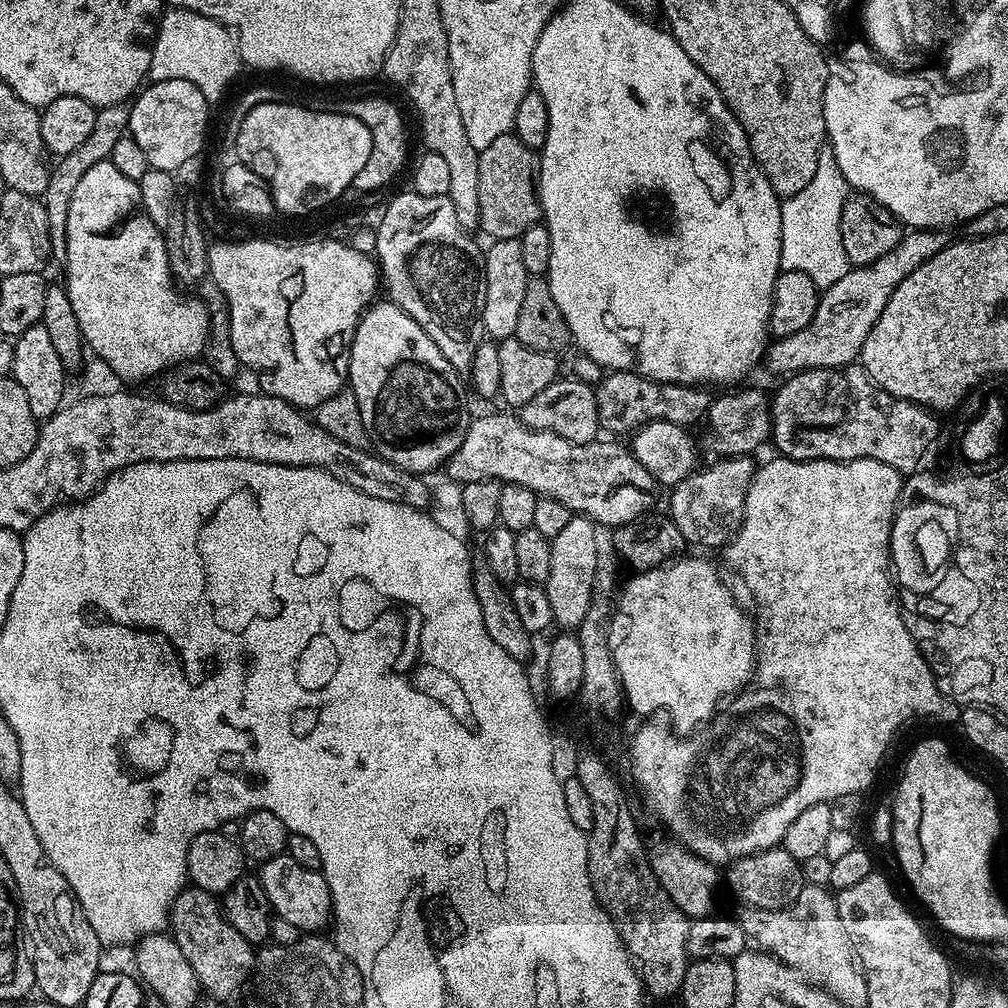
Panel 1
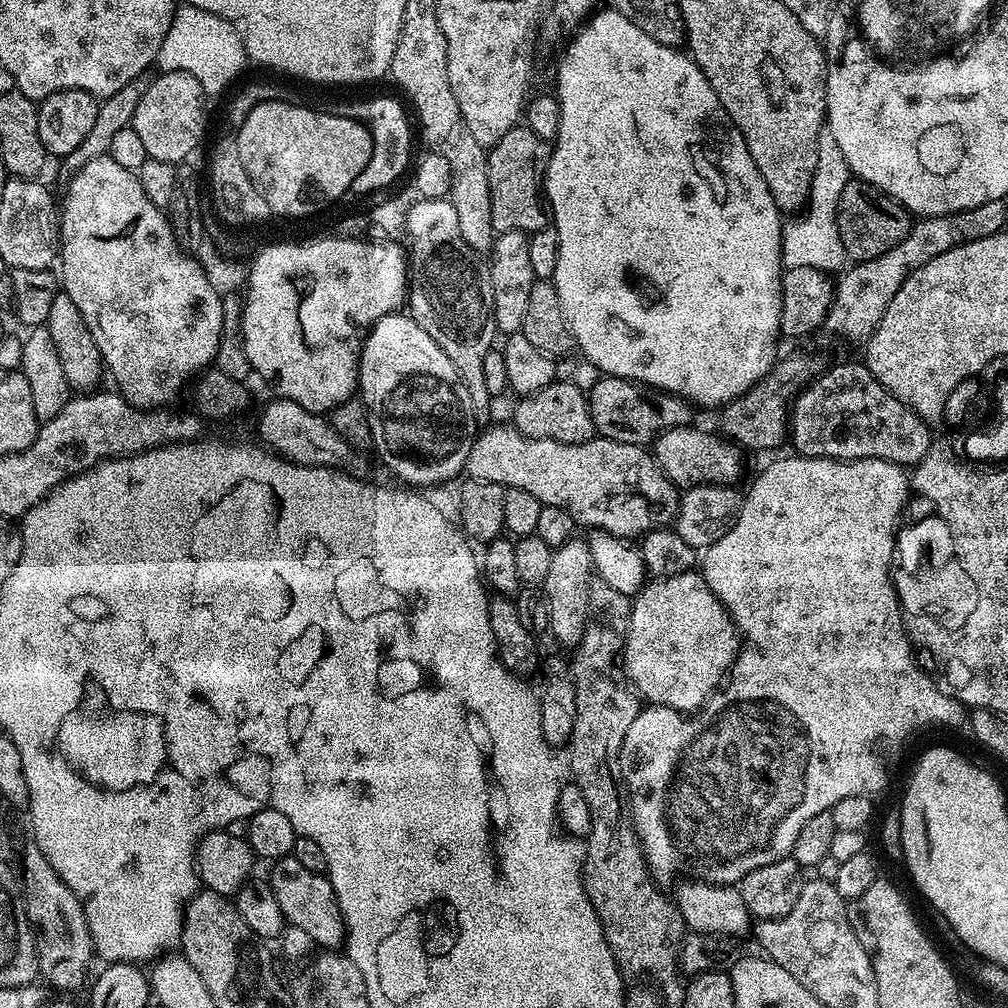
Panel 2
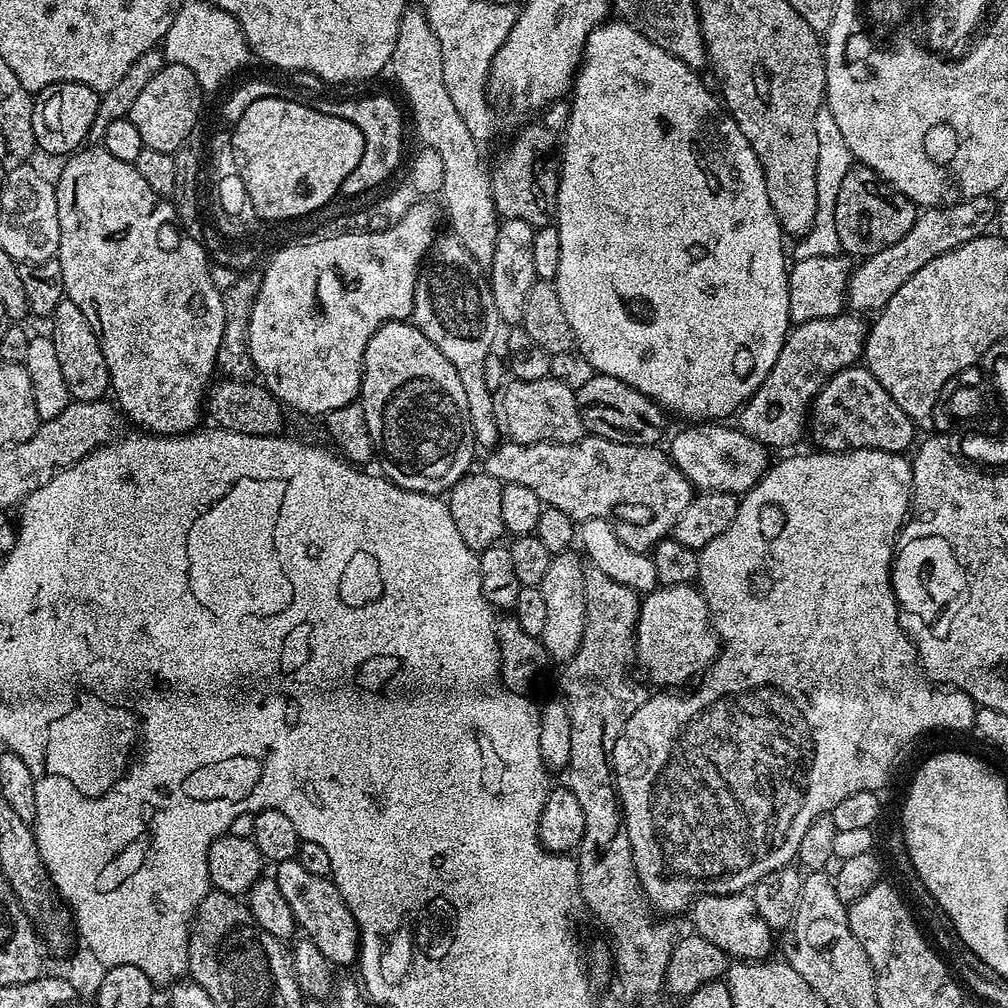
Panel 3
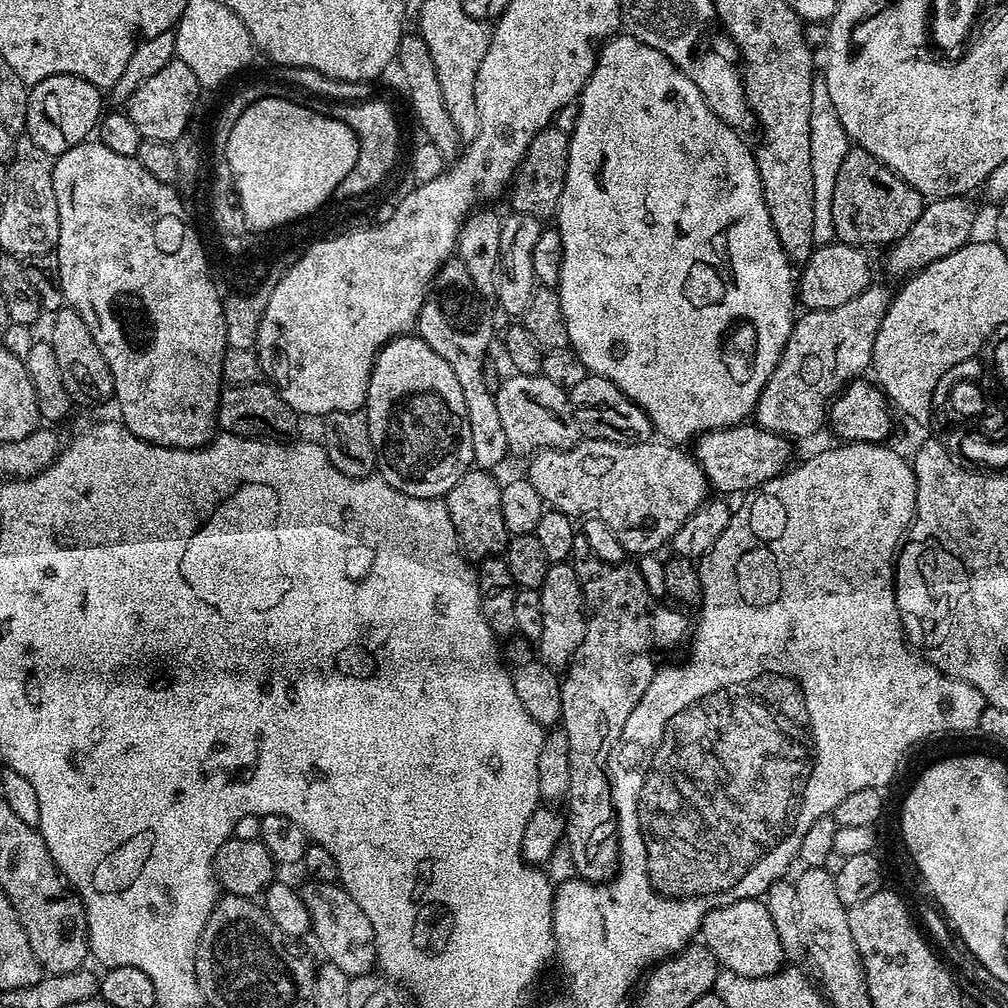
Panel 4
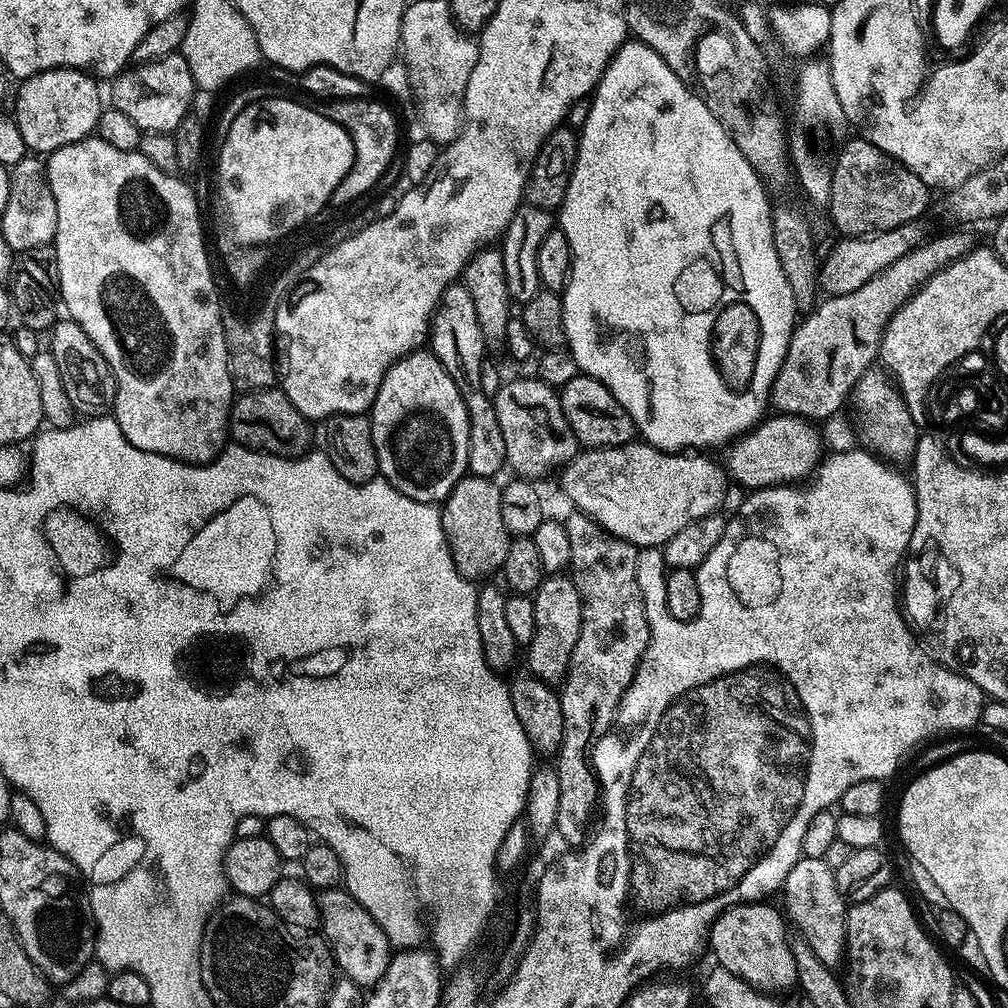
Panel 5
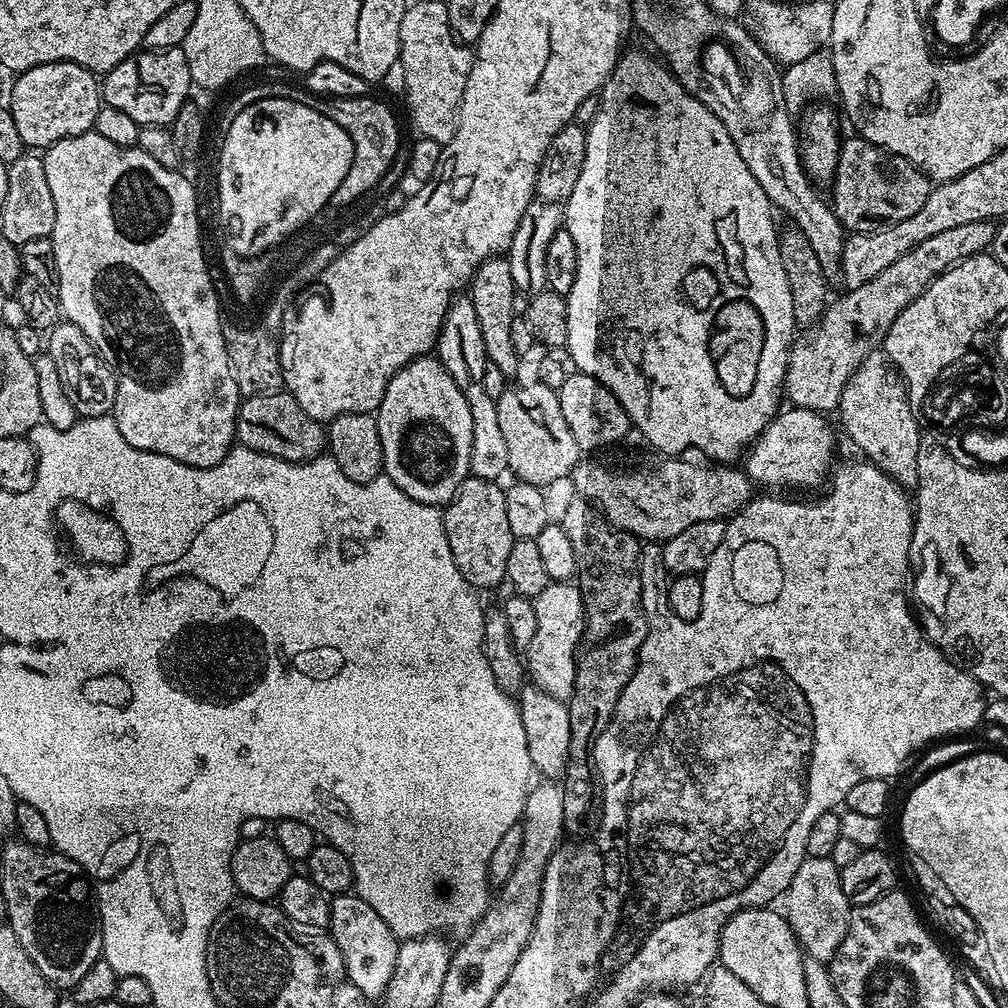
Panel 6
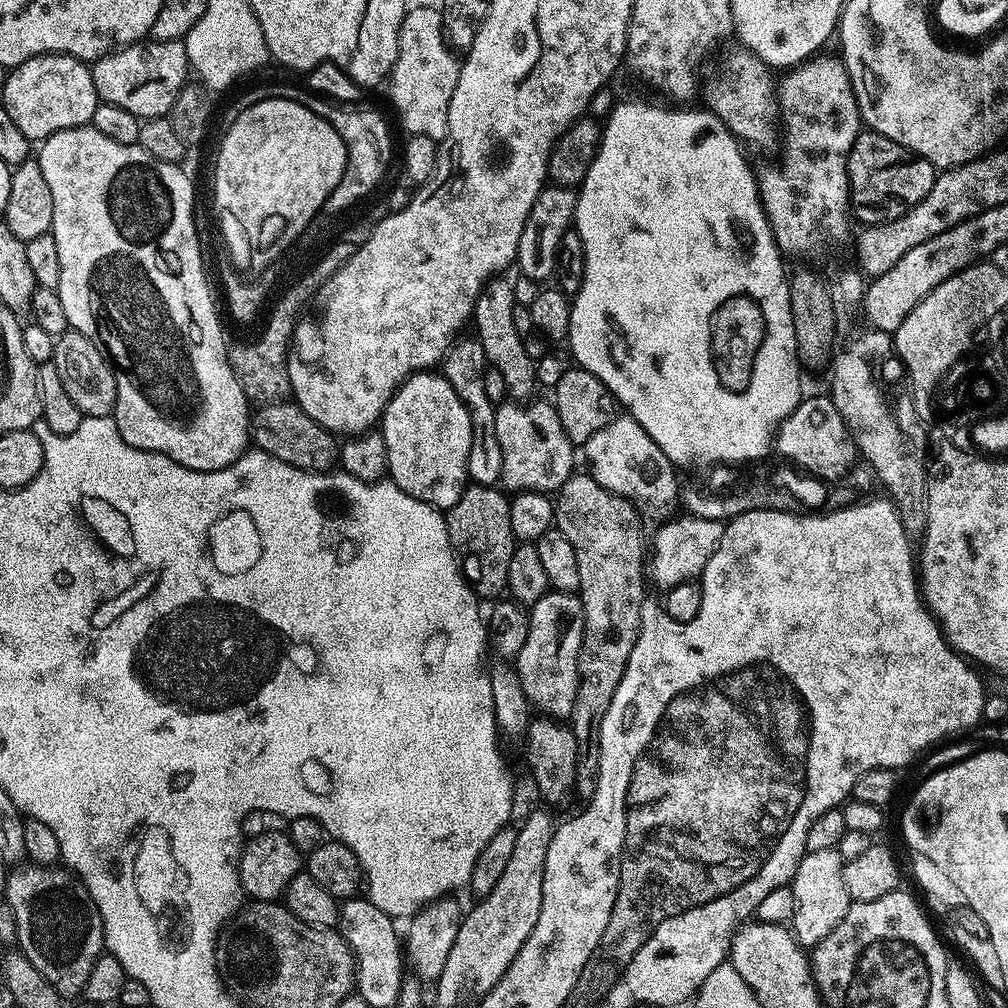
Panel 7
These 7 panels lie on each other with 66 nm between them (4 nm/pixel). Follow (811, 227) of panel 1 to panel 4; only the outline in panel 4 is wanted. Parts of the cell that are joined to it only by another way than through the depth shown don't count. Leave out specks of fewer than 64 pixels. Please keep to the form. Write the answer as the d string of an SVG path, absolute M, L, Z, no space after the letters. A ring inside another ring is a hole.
M823 78L813 79L810 98L810 170L814 170L814 238L817 245L829 243L834 236L834 182L838 182L838 169L842 166L842 158L846 158L849 147L850 141L842 126L842 118L838 118L838 110L834 110L834 102L830 102L830 90L826 82Z

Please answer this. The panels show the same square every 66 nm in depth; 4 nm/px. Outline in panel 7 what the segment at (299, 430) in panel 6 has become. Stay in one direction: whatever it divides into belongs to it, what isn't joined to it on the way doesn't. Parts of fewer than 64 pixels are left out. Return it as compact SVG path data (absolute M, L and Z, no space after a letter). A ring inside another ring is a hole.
M295 402L259 405L250 416L250 440L259 451L270 454L274 460L286 462L290 468L302 468L308 474L331 469L331 464L335 465L338 460L337 437L314 422L314 418Z

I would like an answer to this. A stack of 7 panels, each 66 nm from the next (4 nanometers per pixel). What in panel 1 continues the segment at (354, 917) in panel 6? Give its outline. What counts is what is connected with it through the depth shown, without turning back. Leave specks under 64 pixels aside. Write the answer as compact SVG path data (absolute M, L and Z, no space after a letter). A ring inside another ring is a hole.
M287 854L275 856L269 860L263 861L259 865L258 879L262 890L268 899L268 905L272 907L273 913L279 919L290 922L290 926L294 926L301 934L320 934L325 930L324 927L329 927L332 924L332 907L334 901L330 894L330 886L328 878L323 872L315 868L307 868L306 866L298 866L298 862L294 862L294 858Z

